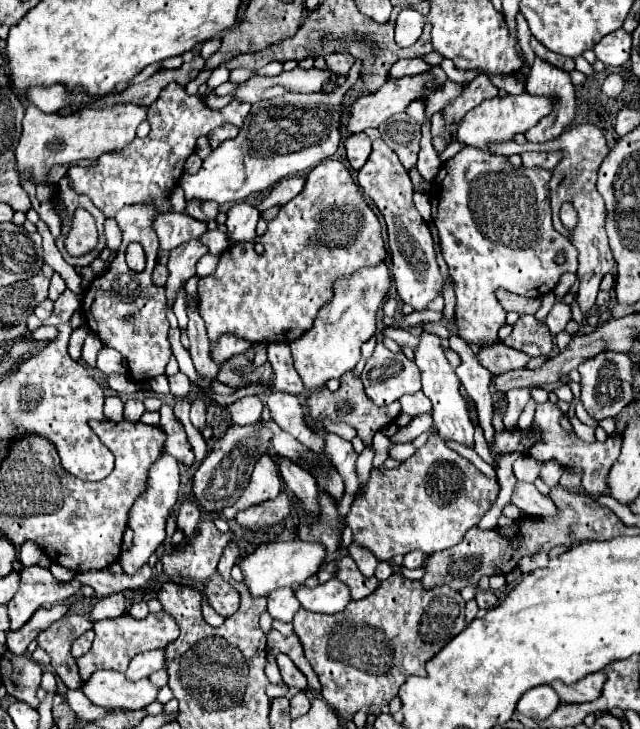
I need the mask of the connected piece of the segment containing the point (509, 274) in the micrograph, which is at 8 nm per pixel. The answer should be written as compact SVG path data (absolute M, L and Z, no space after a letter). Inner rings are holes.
M463 147L453 159L445 161L437 177L431 181L431 207L433 223L439 233L441 251L449 267L449 275L455 281L455 319L459 337L467 343L479 347L497 343L497 331L505 325L505 311L495 299L495 289L503 287L515 295L523 297L543 297L553 291L561 275L577 271L577 249L571 245L571 239L557 233L551 223L551 205L549 205L549 179L551 171L541 167L513 167L507 157L491 155L477 147ZM557 251L565 251L565 263L557 265L553 259Z

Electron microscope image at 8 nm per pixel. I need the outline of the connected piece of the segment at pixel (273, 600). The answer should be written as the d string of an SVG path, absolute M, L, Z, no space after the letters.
M283 587L283 589L275 589L269 593L267 597L267 611L271 613L273 619L277 621L285 621L291 623L293 615L299 611L299 601L295 597L295 591L291 587Z

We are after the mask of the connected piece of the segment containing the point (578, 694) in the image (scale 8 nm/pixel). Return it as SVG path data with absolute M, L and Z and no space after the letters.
M597 671L597 673L583 677L581 681L573 683L573 685L553 681L551 687L555 689L555 693L559 693L563 703L585 703L585 701L595 701L601 695L605 679L607 679L605 671Z

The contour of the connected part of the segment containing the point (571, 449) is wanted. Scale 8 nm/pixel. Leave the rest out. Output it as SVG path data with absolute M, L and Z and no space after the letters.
M551 401L537 407L535 425L541 429L545 443L537 443L531 449L531 457L537 461L557 461L567 469L581 469L583 471L583 489L591 495L607 495L607 473L609 473L613 461L619 457L619 447L621 447L619 435L615 433L613 437L607 437L605 443L599 443L599 441L585 443L575 433L563 431L563 427L559 425L561 417L563 417L561 409L555 407Z

